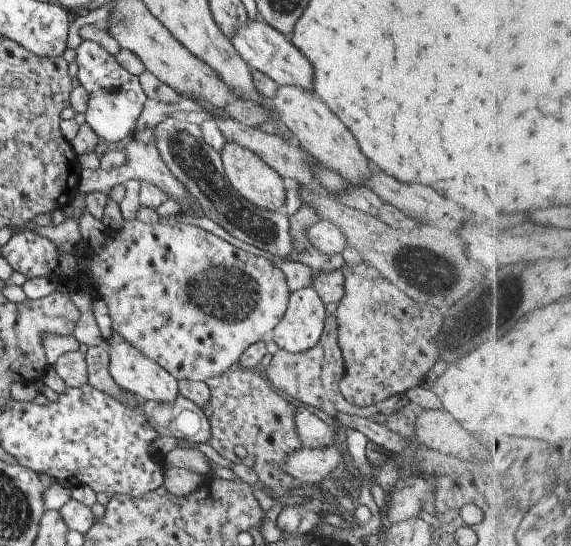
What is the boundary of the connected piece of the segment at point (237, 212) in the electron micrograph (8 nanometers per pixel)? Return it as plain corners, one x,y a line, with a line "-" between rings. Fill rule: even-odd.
170,117
153,127
154,144
168,171
203,210
204,215
232,237
272,255
284,257
290,254
293,245
288,233
289,221
286,213
283,210
263,210
237,195
235,189
222,177
224,170
220,153
203,140
200,131
195,131
194,126
196,124
192,122

